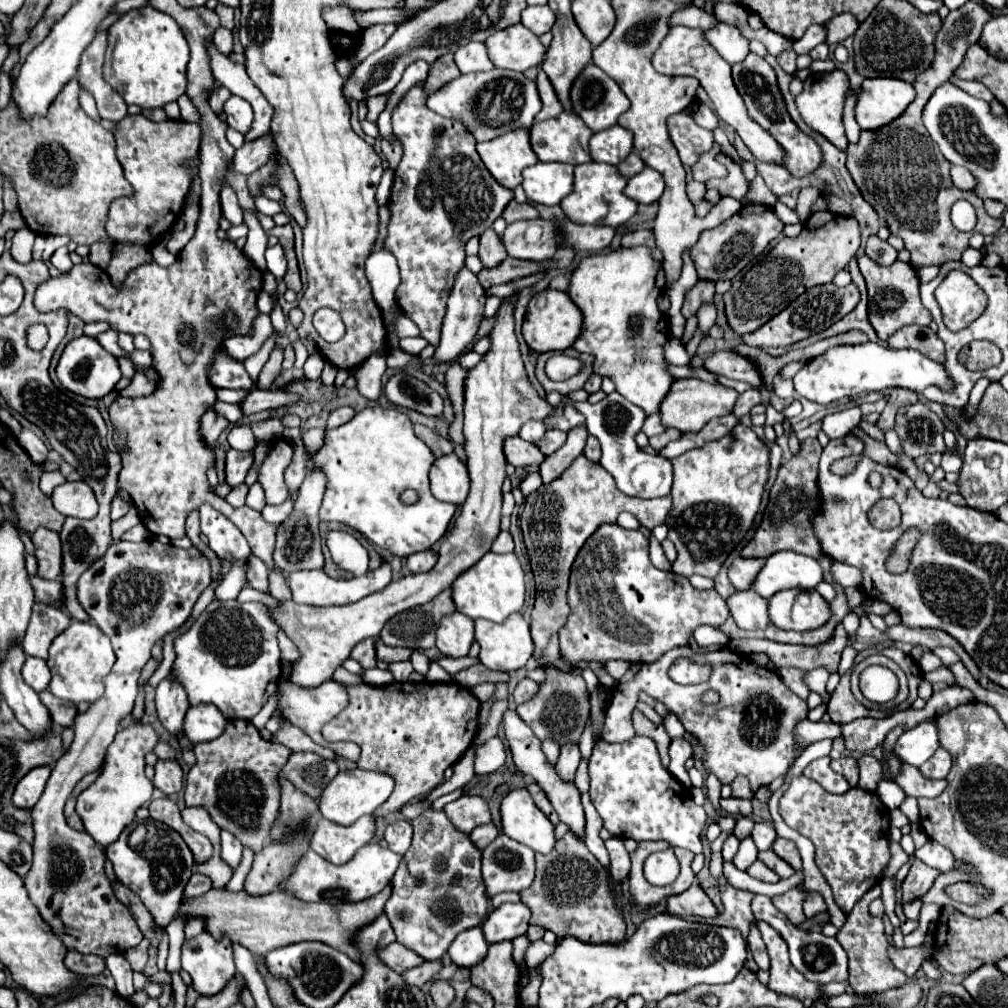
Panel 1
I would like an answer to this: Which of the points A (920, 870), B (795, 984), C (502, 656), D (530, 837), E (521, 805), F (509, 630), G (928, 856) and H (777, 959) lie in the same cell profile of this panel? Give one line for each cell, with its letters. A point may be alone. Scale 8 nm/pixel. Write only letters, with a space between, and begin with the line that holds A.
A
B H
C F
D E
G

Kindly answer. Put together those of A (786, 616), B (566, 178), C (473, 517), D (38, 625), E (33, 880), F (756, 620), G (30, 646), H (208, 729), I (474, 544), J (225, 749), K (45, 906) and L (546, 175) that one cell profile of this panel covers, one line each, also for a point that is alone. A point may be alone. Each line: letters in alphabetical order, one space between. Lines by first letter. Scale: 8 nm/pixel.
A
B L
C I
D G
E K
F
H
J

